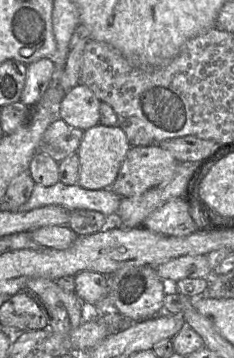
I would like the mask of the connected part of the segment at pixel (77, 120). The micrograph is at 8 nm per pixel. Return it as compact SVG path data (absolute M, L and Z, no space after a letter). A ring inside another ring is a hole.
M78 83L62 100L59 117L72 127L88 130L100 123L100 103L92 90Z

